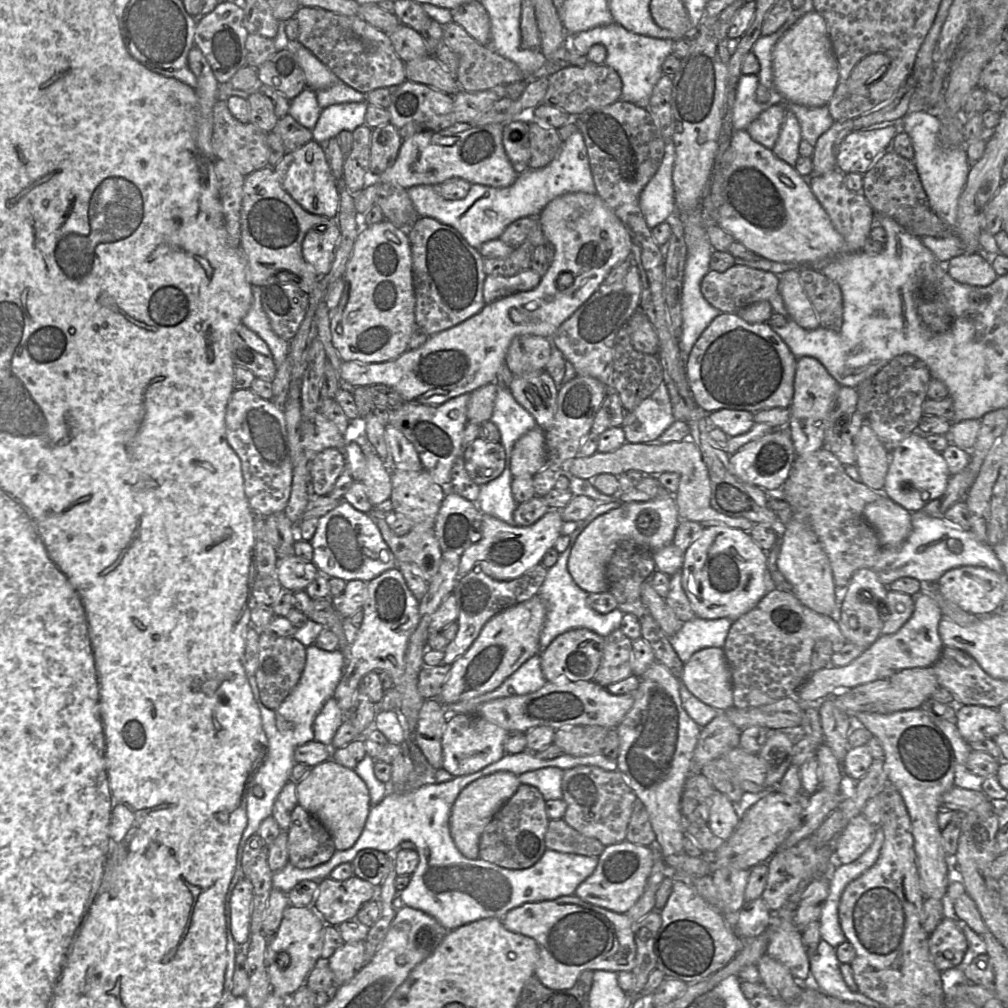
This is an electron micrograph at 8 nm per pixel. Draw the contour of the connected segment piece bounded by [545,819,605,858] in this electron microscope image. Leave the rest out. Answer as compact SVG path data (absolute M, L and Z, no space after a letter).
M564 819L550 820L545 834L546 848L561 853L599 857L605 846L570 827Z

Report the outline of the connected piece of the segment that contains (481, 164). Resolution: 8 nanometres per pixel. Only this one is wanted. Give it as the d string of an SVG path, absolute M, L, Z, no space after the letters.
M456 123L446 130L423 131L402 141L395 163L379 176L372 176L367 185L355 195L355 209L364 215L375 205L380 183L394 183L404 189L415 185L436 185L460 178L471 184L506 188L519 174L509 161L502 143L504 123L470 127Z

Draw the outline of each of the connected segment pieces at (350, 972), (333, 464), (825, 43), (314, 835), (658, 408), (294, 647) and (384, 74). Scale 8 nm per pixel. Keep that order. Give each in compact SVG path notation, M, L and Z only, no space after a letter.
M365 941L344 942L327 960L336 985L353 978L365 965Z
M326 448L319 452L309 463L312 495L329 494L344 467L345 456L342 449Z
M815 10L806 13L802 18L800 18L794 25L792 25L784 35L776 42L772 51L772 72L773 72L773 83L775 89L782 95L784 102L794 103L803 105L806 107L819 107L824 106L828 103L832 97L838 82L838 63L832 48L830 38L828 36L828 30L824 18Z
M301 805L292 812L288 830L289 862L299 869L326 863L336 852L330 832Z
M666 384L644 399L633 411L625 413L622 428L626 442L655 442L675 421Z
M265 632L260 633L255 678L259 687L260 699L267 708L279 708L297 686L306 664L306 648L293 636L273 637Z
M300 7L295 13L298 21L298 42L310 50L342 82L367 94L378 88L399 86L406 78L405 63L396 54L389 35L360 16L345 16L322 8Z

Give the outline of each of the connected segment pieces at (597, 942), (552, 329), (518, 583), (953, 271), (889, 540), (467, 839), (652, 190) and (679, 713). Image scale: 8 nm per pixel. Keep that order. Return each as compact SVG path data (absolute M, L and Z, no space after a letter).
M575 894L529 902L501 919L509 931L528 936L538 947L535 976L552 990L570 989L585 970L629 972L635 966L634 922L626 915L583 901Z
M570 192L551 200L538 215L545 238L554 246L555 254L547 272L534 289L516 292L486 304L467 320L429 336L417 349L408 349L399 357L379 363L341 363L338 376L352 386L384 384L397 391L405 402L441 405L459 395L494 383L496 374L505 363L508 347L519 335L552 338L558 327L568 319L600 287L613 267L631 257L632 240L627 227L597 194Z
M538 564L513 580L498 581L478 569L470 571L460 578L452 592L459 610L456 621L459 629L454 640L449 642L444 650L443 664L452 665L457 658L462 656L478 638L484 625L496 614L537 595L546 575L547 568Z
M982 252L963 253L944 265L948 275L961 284L987 286L998 277L990 258Z
M885 494L867 504L863 511L866 521L874 528L882 548L901 546L911 533L911 512Z
M500 771L475 780L460 792L452 806L449 828L455 846L463 856L469 859L479 858L482 832L520 785L518 776L511 772Z
M672 139L665 141L664 155L656 173L640 193L639 205L650 229L667 221L675 213L672 173L675 147Z
M655 661L640 677L634 692L632 708L616 727L620 746L616 758L617 771L633 790L637 801L646 808L656 836L655 845L664 857L684 854L683 840L686 836L684 819L680 810L681 795L685 780L690 774L691 759L700 734L698 726L687 714L680 698L680 679L675 678L662 663Z

